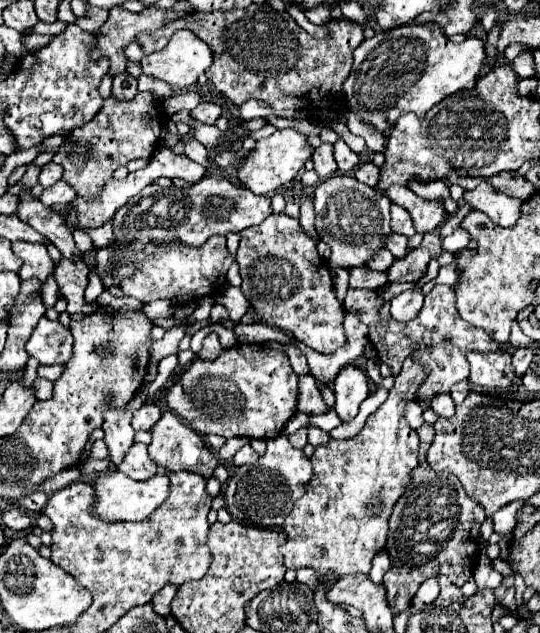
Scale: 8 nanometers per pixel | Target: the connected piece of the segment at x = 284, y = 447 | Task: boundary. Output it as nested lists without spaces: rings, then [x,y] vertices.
[[[279,435],[267,441],[267,453],[259,463],[237,467],[233,479],[229,477],[225,485],[225,501],[231,517],[243,525],[255,525],[261,529],[279,529],[285,517],[291,513],[291,507],[307,489],[307,481],[313,475],[313,467],[303,449],[293,447],[287,441],[287,435]]]

